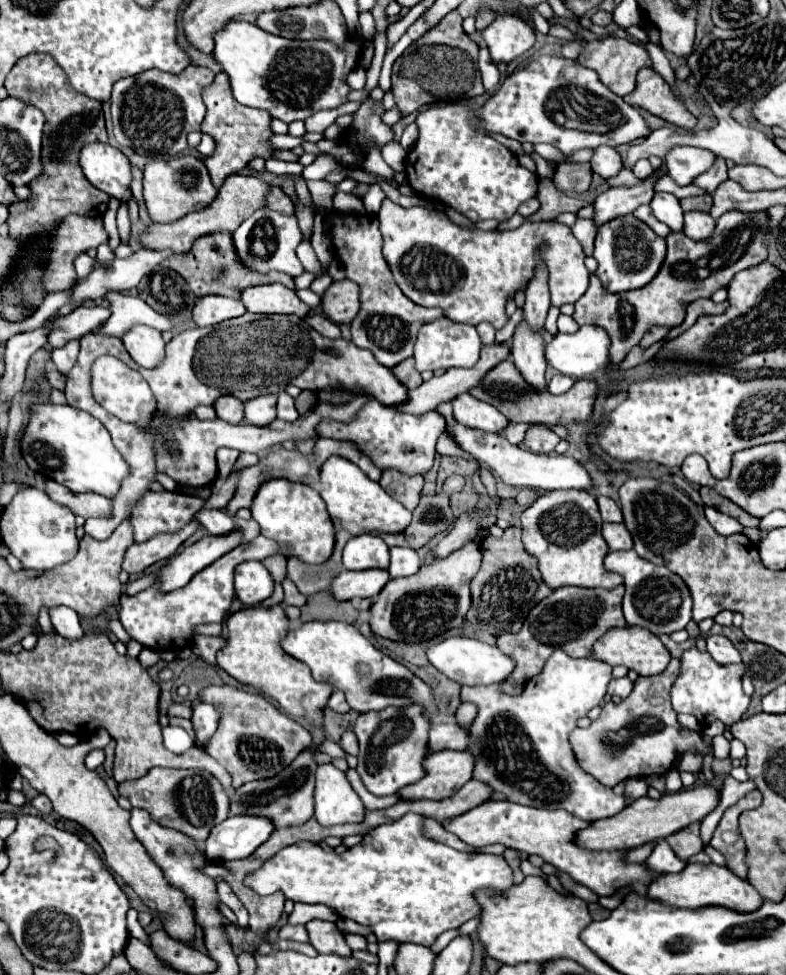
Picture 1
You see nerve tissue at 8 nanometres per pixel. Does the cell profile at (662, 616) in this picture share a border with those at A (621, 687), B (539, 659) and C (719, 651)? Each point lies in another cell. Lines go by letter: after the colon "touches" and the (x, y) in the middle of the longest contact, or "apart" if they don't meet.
A: apart
B: touches (621, 606)
C: apart

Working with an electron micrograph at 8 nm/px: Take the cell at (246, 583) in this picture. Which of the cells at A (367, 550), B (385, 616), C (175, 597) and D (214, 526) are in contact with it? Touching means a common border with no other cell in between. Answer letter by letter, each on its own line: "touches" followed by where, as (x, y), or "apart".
A: apart
B: apart
C: touches (234, 569)
D: apart

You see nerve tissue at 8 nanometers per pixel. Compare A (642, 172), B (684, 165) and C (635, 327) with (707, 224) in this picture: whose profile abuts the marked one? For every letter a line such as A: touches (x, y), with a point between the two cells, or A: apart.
A: apart
B: apart
C: touches (700, 240)

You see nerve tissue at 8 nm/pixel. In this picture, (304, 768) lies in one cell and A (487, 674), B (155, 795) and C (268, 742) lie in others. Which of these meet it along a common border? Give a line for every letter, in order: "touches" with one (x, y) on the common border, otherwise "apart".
A: apart
B: touches (229, 804)
C: touches (274, 775)

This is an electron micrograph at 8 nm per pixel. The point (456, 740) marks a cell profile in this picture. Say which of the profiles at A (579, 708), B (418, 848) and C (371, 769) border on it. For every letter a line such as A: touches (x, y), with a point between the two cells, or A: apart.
A: touches (467, 739)
B: apart
C: touches (427, 736)

